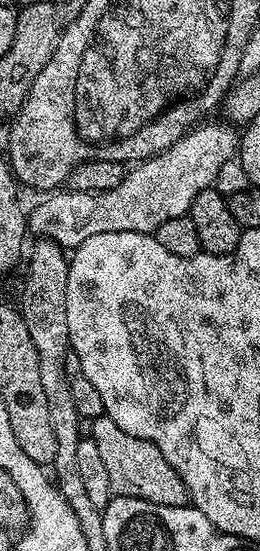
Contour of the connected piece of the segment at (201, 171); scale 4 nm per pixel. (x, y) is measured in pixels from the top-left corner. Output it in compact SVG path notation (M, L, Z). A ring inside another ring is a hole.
M201 122L158 156L150 156L125 173L123 182L107 192L57 190L38 202L27 216L27 228L34 237L53 240L61 249L72 250L87 242L91 234L112 232L156 233L163 222L189 215L189 207L204 188L214 187L223 163L239 152L239 132L228 122Z

